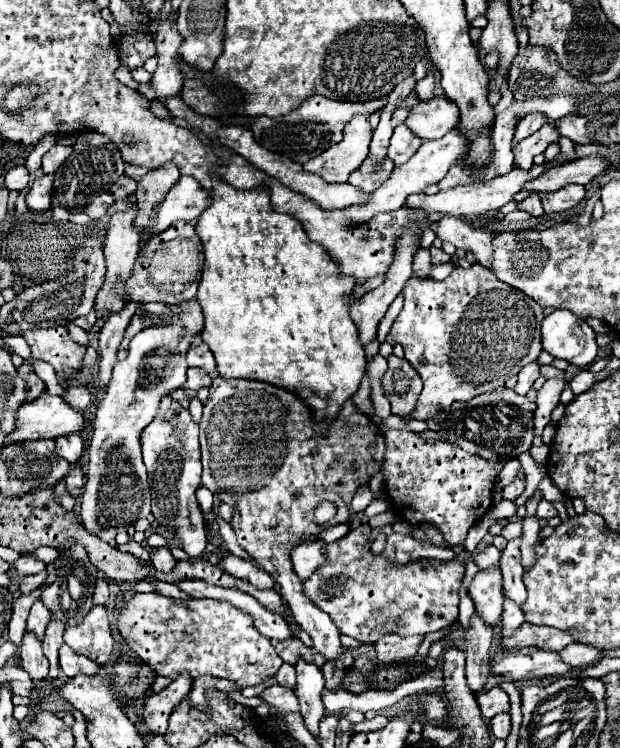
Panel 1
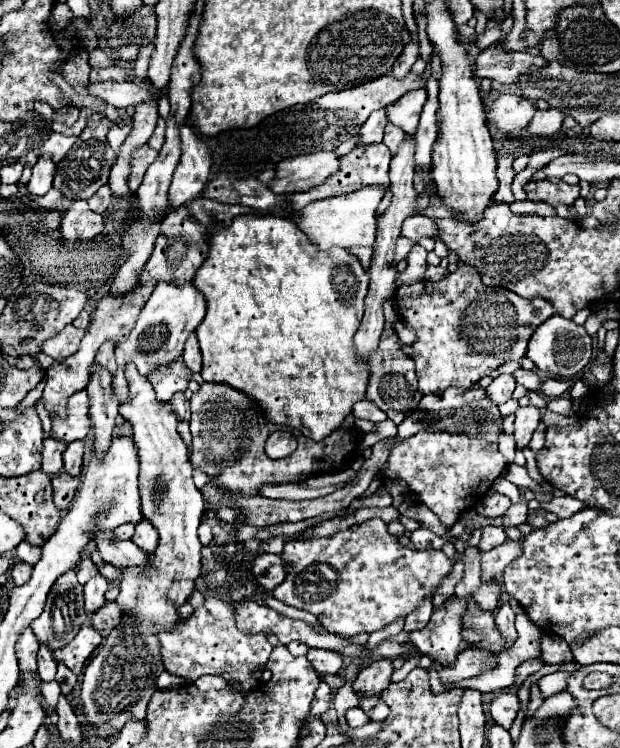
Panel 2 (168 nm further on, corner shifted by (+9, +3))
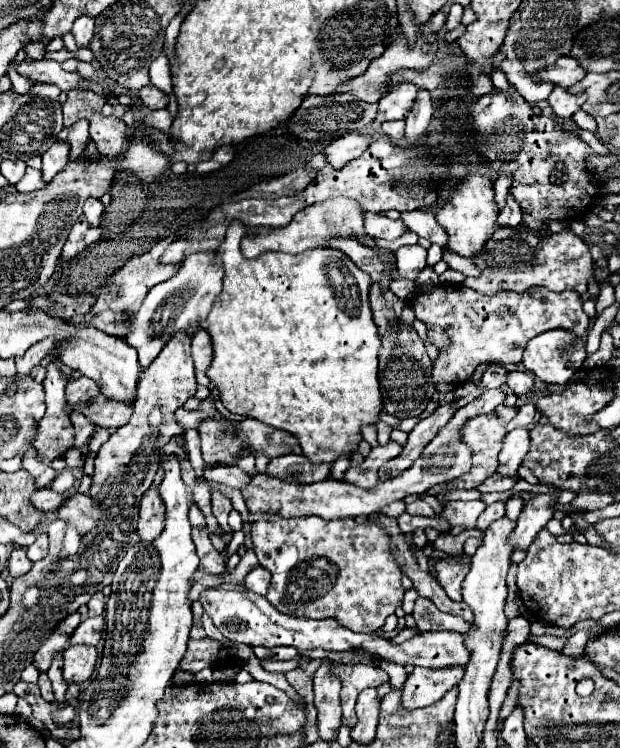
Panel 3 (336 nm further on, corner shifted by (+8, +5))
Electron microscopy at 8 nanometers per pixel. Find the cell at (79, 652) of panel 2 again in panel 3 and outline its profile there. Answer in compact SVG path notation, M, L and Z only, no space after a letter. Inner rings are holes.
M70 645L64 651L64 681L70 685L70 683L84 683L92 679L96 659L98 653L94 647Z

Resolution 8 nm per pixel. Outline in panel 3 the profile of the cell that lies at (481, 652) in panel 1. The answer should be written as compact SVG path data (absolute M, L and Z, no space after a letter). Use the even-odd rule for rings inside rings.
M448 501L448 505L444 505L442 517L450 525L462 525L466 529L472 529L476 525L478 515L484 509L486 509L486 503L482 501Z

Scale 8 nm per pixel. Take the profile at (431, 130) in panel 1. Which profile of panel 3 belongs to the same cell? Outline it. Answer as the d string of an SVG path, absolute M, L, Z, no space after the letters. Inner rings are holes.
M400 83L398 87L394 87L386 97L380 99L376 121L384 123L384 121L406 119L408 111L412 109L412 103L416 99L416 93L418 93L418 89L412 83Z

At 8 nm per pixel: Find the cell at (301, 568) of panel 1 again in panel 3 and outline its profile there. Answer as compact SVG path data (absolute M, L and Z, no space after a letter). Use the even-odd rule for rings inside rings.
M256 567L254 571L250 571L244 579L244 587L252 593L258 593L258 595L266 595L268 585L270 585L270 573L262 567Z

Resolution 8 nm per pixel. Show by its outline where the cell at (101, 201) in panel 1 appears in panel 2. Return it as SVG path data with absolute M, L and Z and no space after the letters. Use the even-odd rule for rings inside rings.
M75 201L63 215L61 235L63 239L93 239L103 231L103 215L87 207L87 201Z

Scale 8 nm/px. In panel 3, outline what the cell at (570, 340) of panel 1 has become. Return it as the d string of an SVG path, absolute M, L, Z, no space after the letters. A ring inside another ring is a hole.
M554 329L528 341L522 363L526 371L534 373L540 381L564 385L576 371L582 369L584 359L584 339L572 335L570 331Z

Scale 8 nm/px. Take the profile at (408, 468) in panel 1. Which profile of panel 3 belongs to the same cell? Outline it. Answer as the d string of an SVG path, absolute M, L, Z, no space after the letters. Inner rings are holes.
M498 405L492 413L486 413L486 415L478 415L474 419L470 419L464 429L462 429L462 437L464 437L464 443L474 451L474 465L468 473L460 475L458 479L454 479L446 491L450 489L474 489L478 487L484 479L488 479L490 475L496 473L496 467L498 467L498 453L502 449L502 439L504 435L508 433L506 431L506 425L516 417L518 413L518 407L504 407L504 405Z

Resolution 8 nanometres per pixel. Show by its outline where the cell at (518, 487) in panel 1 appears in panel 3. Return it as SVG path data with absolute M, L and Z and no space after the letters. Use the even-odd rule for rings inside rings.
M496 501L496 503L488 505L488 507L484 509L484 513L478 517L476 529L478 529L478 531L484 531L492 521L500 519L504 513L506 513L506 509L504 509L504 503L502 503L502 501Z

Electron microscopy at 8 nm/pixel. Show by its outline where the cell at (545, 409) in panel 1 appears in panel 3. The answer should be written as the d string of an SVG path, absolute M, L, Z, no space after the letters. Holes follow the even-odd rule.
M514 429L504 437L504 447L498 457L498 469L496 473L502 477L514 477L518 473L518 467L528 453L530 437L526 429Z

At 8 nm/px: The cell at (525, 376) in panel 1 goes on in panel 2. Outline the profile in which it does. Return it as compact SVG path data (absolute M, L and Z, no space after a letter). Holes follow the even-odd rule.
M499 375L489 387L487 387L487 395L491 397L491 401L495 405L501 405L505 401L511 399L513 389L515 389L515 377L513 375Z

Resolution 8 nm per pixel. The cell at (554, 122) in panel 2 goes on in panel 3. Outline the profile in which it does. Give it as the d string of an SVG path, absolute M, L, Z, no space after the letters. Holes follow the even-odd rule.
M554 85L554 91L550 93L548 101L550 101L550 105L558 117L572 117L584 105L586 97L584 97L584 93L572 95L572 93L568 93L568 89Z

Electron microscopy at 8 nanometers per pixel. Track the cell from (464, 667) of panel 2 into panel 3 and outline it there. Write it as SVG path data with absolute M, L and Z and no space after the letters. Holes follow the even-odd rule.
M414 667L414 671L408 675L402 687L404 709L412 711L440 701L440 697L444 697L444 693L450 687L458 685L462 677L464 677L462 667L448 667L448 669Z

